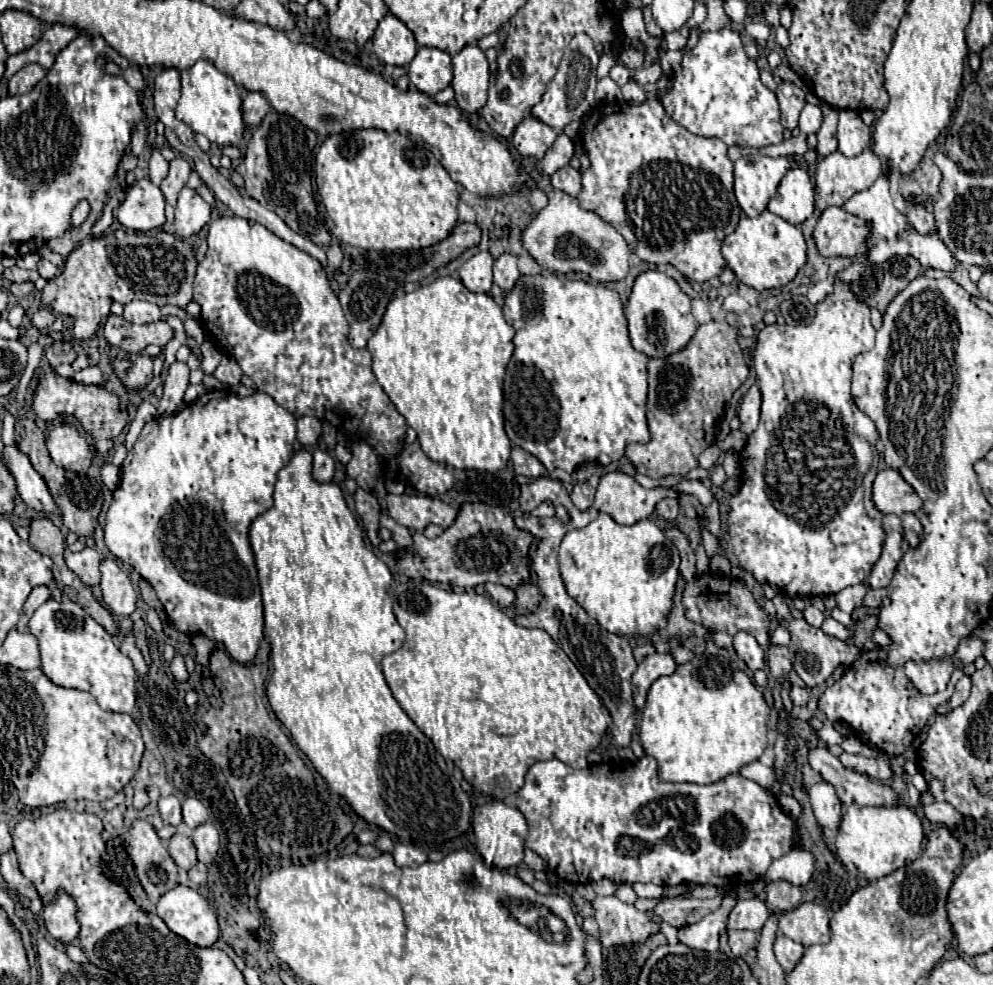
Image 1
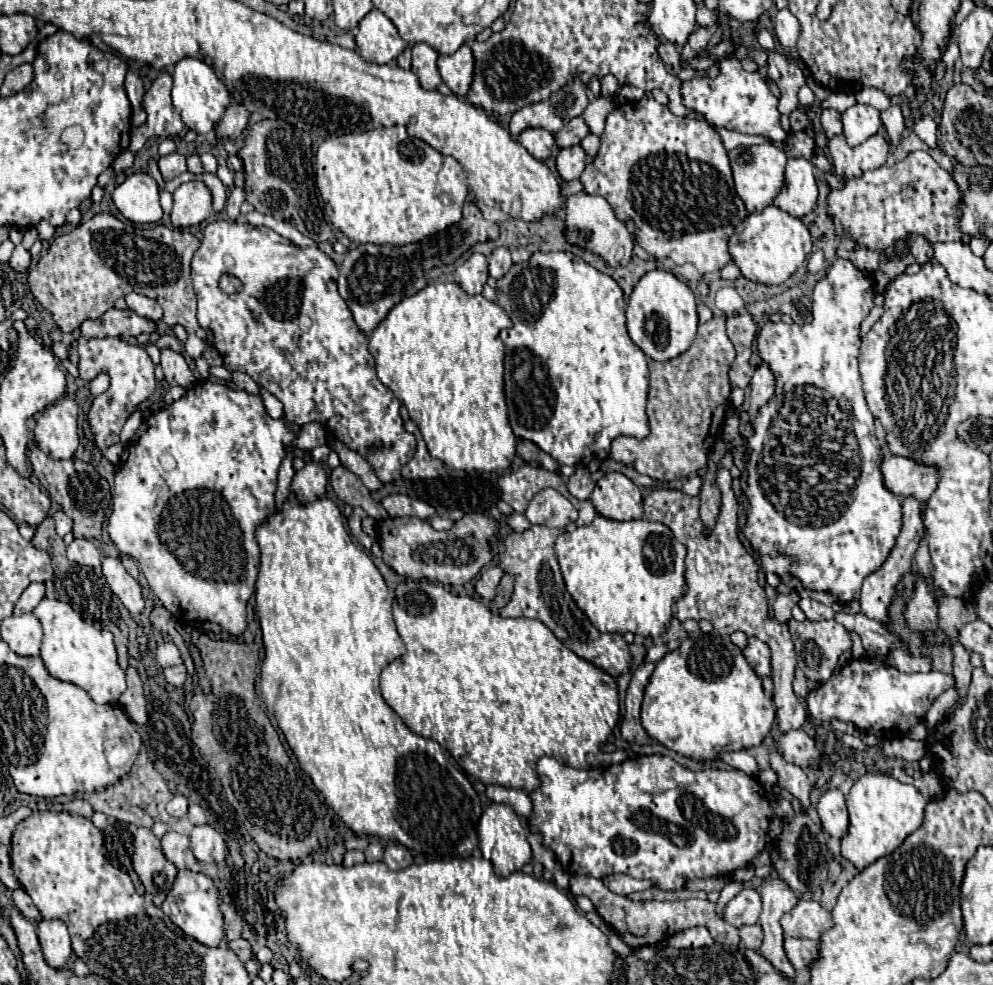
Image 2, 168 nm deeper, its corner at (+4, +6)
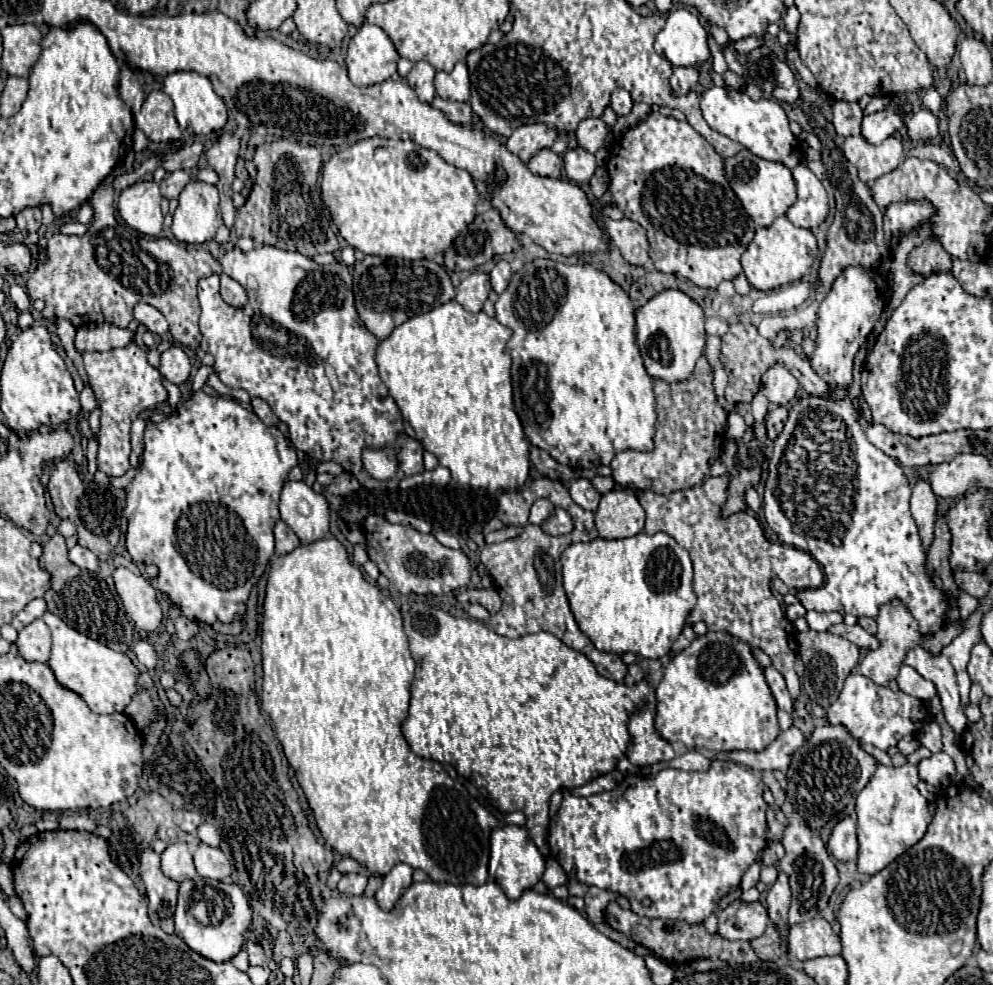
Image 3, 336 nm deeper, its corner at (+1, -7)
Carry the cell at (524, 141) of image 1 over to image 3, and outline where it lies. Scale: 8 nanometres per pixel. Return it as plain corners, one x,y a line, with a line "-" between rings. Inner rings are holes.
544,148
540,152
536,152
530,162
528,168
538,174
538,176
550,176
550,178
558,178
562,172
562,156
554,154
550,148

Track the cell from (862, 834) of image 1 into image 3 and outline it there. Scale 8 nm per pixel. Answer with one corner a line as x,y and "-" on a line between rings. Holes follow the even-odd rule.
878,764
874,776
870,778
870,782
864,786
864,790
858,794
856,798
856,816
858,816
858,872
872,876
876,872
880,872
882,868
886,868
890,862
894,862
900,854
904,854
908,848
912,848
916,842
922,840
922,836
928,830
928,824
932,822
932,814
928,810
928,802
926,798
918,792
916,784
918,784
918,768
912,764
904,764
900,768
896,766
884,766

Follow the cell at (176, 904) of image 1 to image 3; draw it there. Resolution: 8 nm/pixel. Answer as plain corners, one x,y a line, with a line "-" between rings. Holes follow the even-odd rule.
194,878
180,884
178,908
174,912
174,934
204,958
212,962
226,962
236,956
242,948
242,934
250,926
250,920
252,910
236,884
224,884
210,878

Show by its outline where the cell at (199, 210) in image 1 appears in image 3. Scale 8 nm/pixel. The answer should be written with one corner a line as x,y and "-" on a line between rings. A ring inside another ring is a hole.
192,180
180,194
180,202
174,212
172,234
180,242
202,244
214,238
220,224
222,216
218,208
216,186

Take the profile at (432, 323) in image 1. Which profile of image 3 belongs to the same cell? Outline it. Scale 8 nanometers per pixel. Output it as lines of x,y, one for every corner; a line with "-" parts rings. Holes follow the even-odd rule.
450,300
396,326
394,332
382,340
376,350
380,378
386,384
390,396
396,400
402,416
414,428
416,440
422,442
424,450
432,452
440,466
452,472
452,480
458,484
484,488
490,492
522,486
530,470
530,444
524,438
522,424
514,412
512,402
512,360
506,350
510,336
510,328
502,326
496,318
490,318
484,312
468,312
456,300

